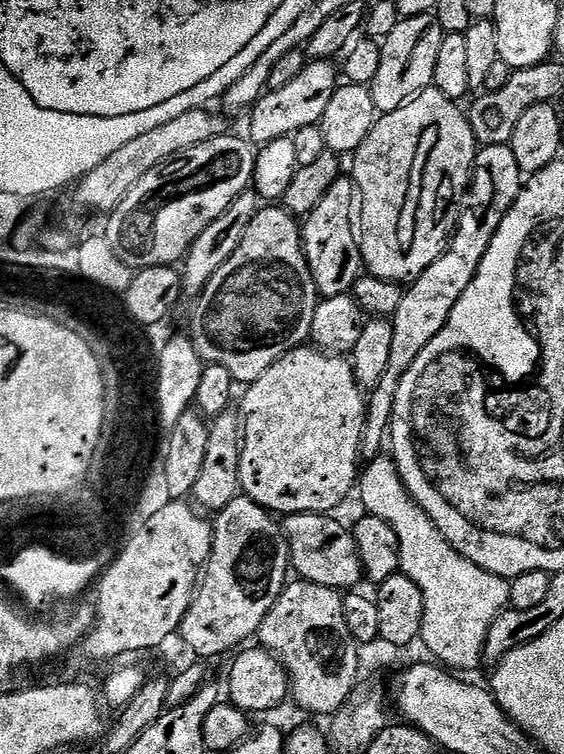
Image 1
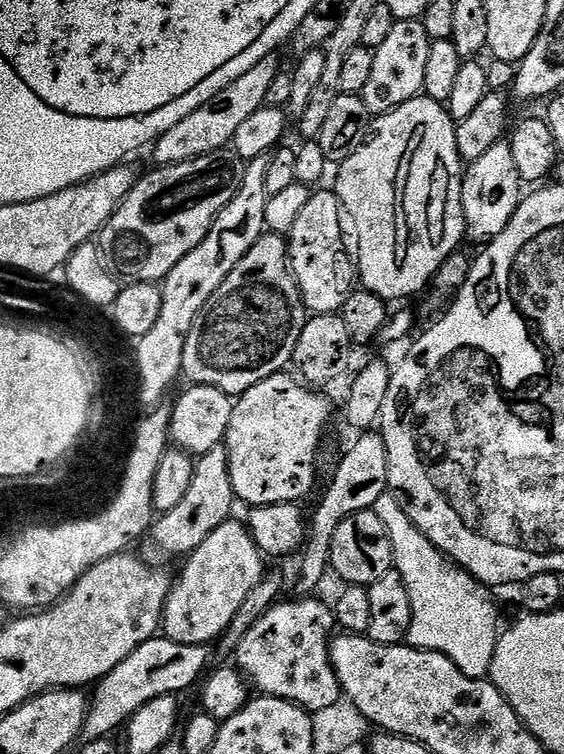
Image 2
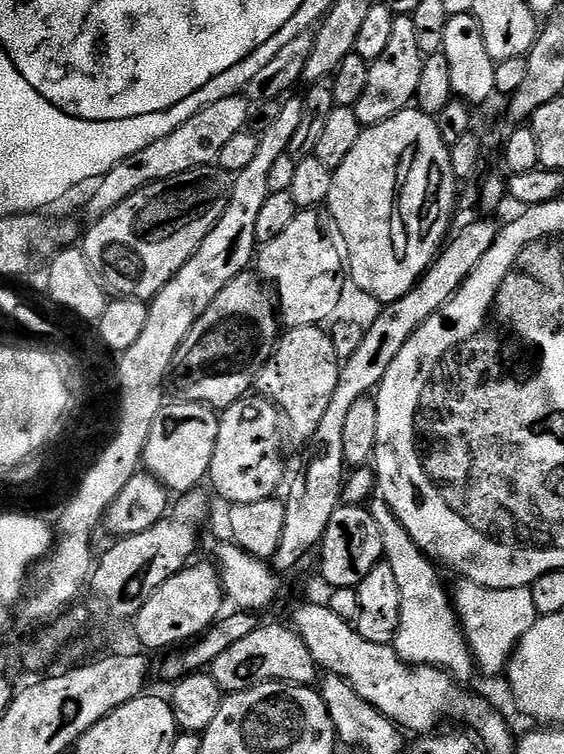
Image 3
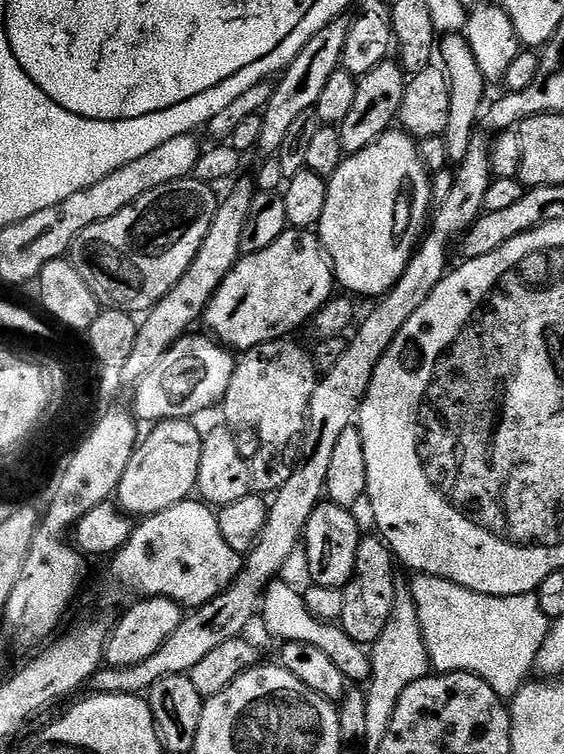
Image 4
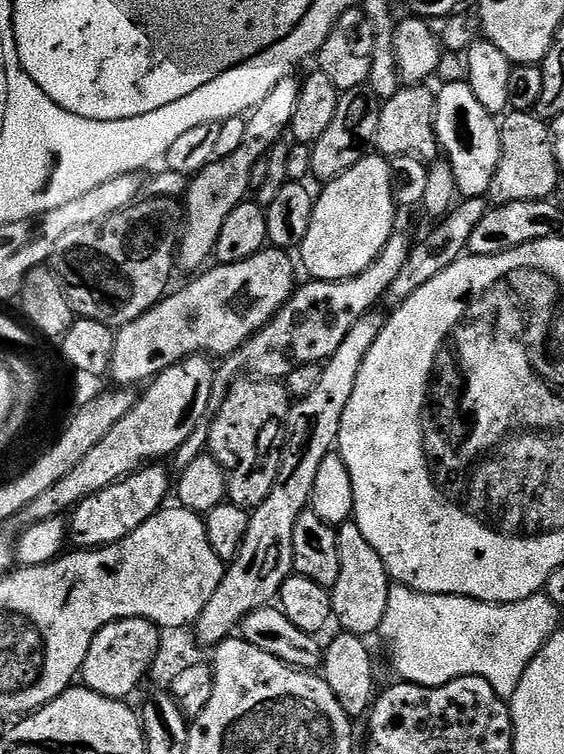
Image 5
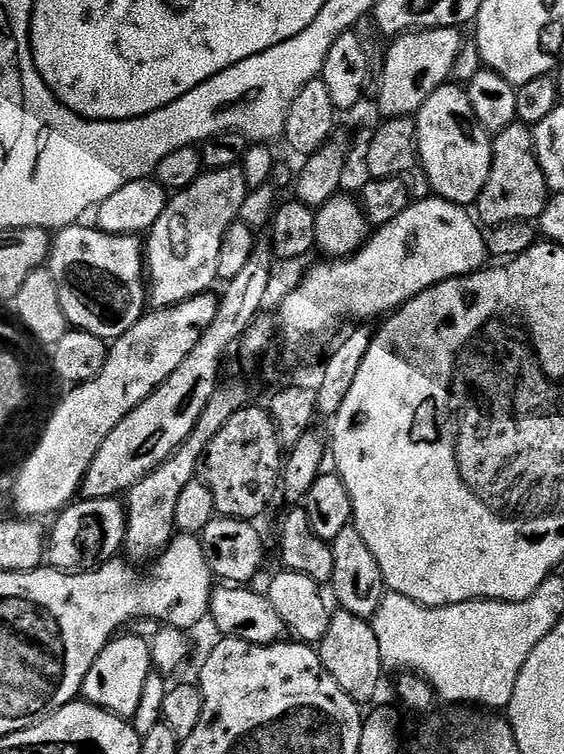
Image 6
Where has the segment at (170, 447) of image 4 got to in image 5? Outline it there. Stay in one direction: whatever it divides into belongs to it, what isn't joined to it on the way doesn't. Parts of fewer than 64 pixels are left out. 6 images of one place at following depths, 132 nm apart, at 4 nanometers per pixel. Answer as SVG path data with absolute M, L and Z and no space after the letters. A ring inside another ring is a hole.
M164 466L142 468L133 476L119 480L109 488L103 488L96 495L87 496L85 500L75 505L71 513L73 516L72 520L70 519L70 532L74 540L80 543L77 545L81 549L91 550L118 542L134 530L138 530L142 522L146 522L154 513L165 507L167 500L164 499L173 491L174 480L173 477L172 480L168 477L166 469L160 467Z

